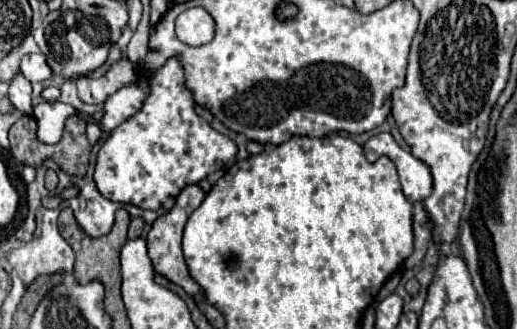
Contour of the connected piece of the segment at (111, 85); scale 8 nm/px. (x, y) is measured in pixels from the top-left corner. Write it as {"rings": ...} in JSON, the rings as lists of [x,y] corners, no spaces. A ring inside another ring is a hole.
{"rings":[[[130,60],[116,62],[104,76],[100,78],[82,77],[76,81],[78,91],[90,91],[90,97],[103,97],[105,102],[116,90],[138,80],[136,66]]]}

